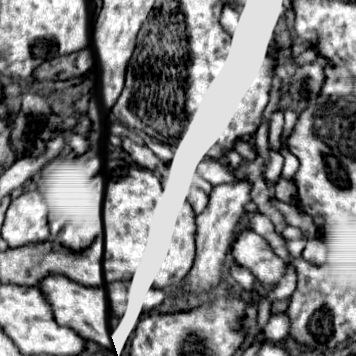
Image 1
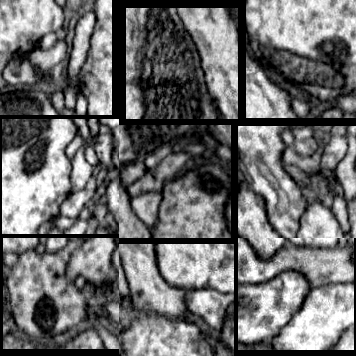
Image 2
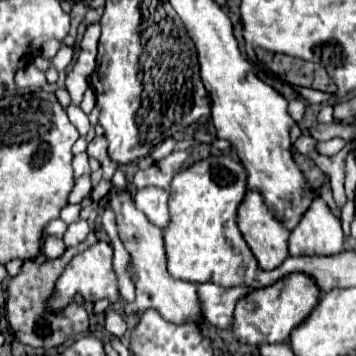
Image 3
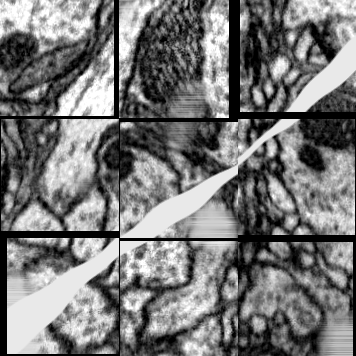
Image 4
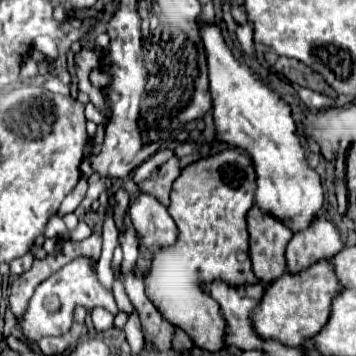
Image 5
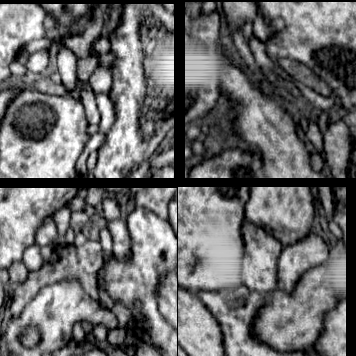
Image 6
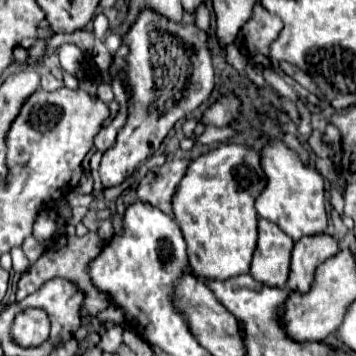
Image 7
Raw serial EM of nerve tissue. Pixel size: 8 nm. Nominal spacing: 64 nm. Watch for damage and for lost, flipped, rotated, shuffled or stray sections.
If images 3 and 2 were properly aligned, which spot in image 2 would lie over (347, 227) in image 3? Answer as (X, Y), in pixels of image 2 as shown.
(346, 234)

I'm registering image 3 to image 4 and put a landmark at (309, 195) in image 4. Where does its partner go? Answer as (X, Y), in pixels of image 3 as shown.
(50, 191)

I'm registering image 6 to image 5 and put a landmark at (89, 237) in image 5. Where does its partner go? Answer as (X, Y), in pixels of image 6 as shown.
(87, 246)

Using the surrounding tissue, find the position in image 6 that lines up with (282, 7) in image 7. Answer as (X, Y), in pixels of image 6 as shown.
(288, 8)

